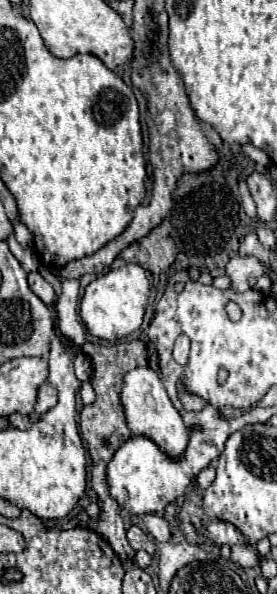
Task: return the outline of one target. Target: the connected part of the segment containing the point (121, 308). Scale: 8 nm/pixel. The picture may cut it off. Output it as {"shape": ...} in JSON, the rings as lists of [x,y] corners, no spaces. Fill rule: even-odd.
{"shape":[[[127,263],[119,269],[111,269],[109,273],[93,279],[85,287],[79,311],[91,335],[105,341],[119,341],[141,327],[147,299],[149,299],[149,281],[143,267],[137,263]]]}

